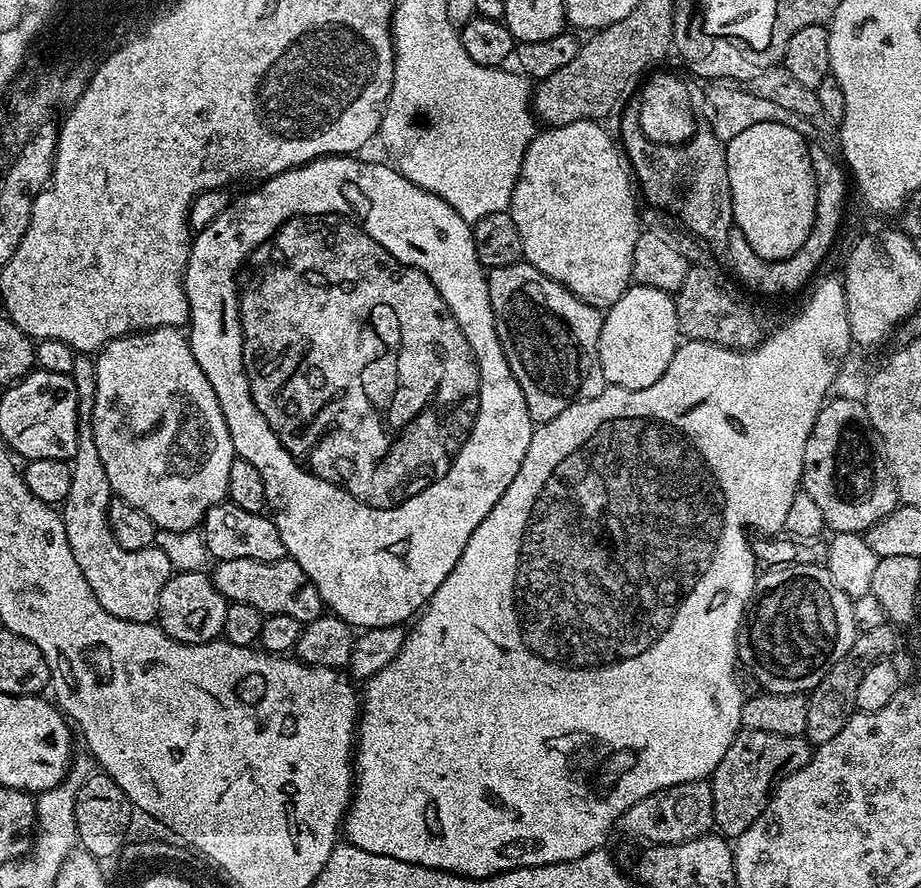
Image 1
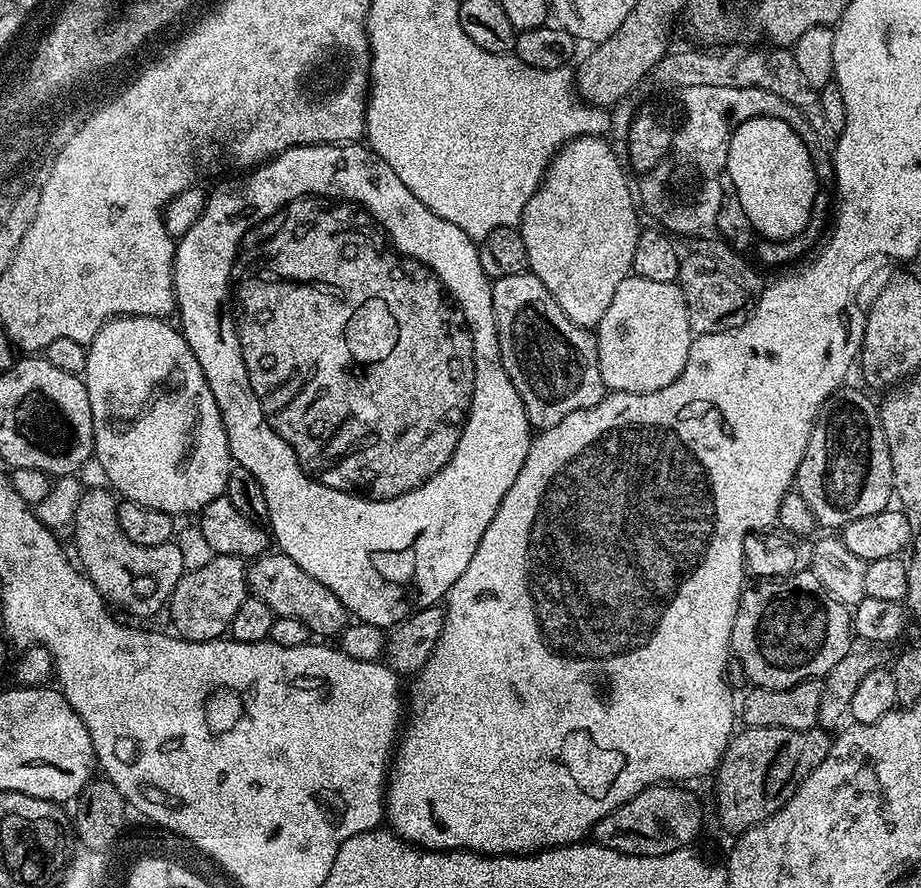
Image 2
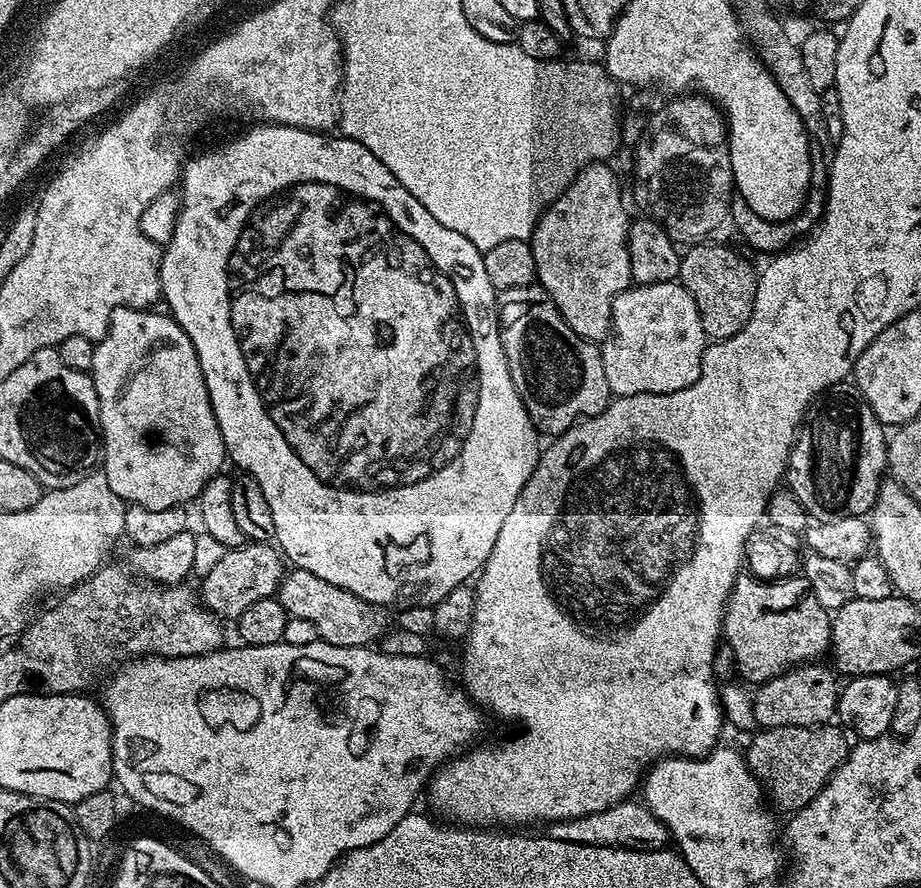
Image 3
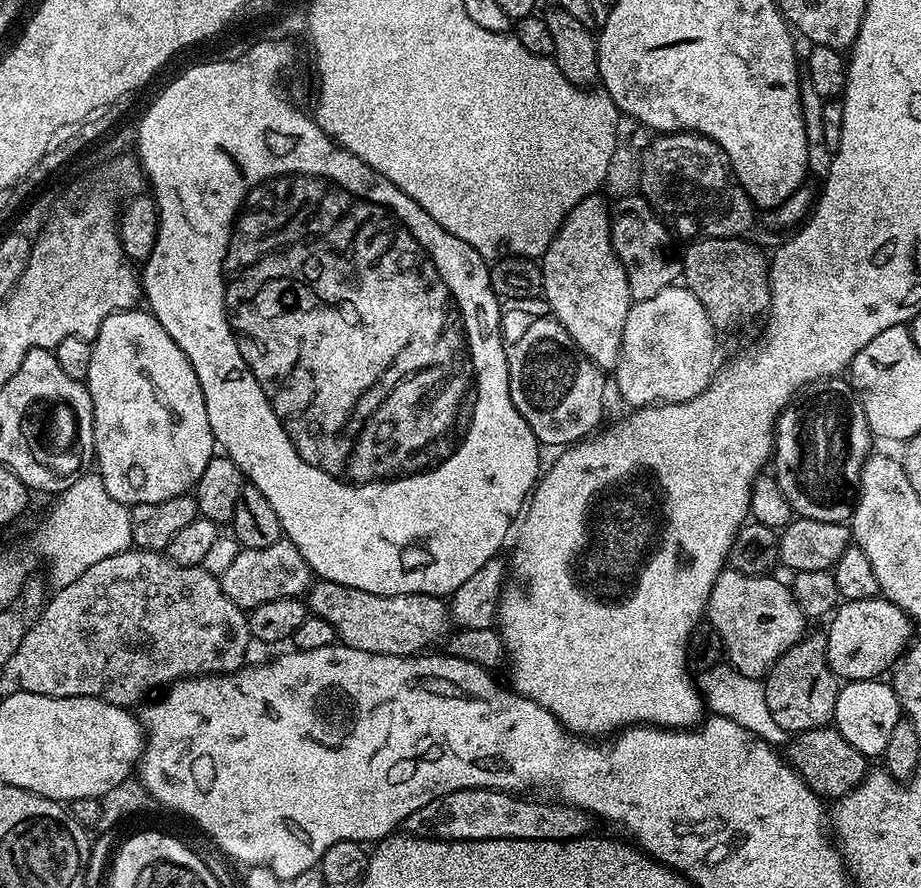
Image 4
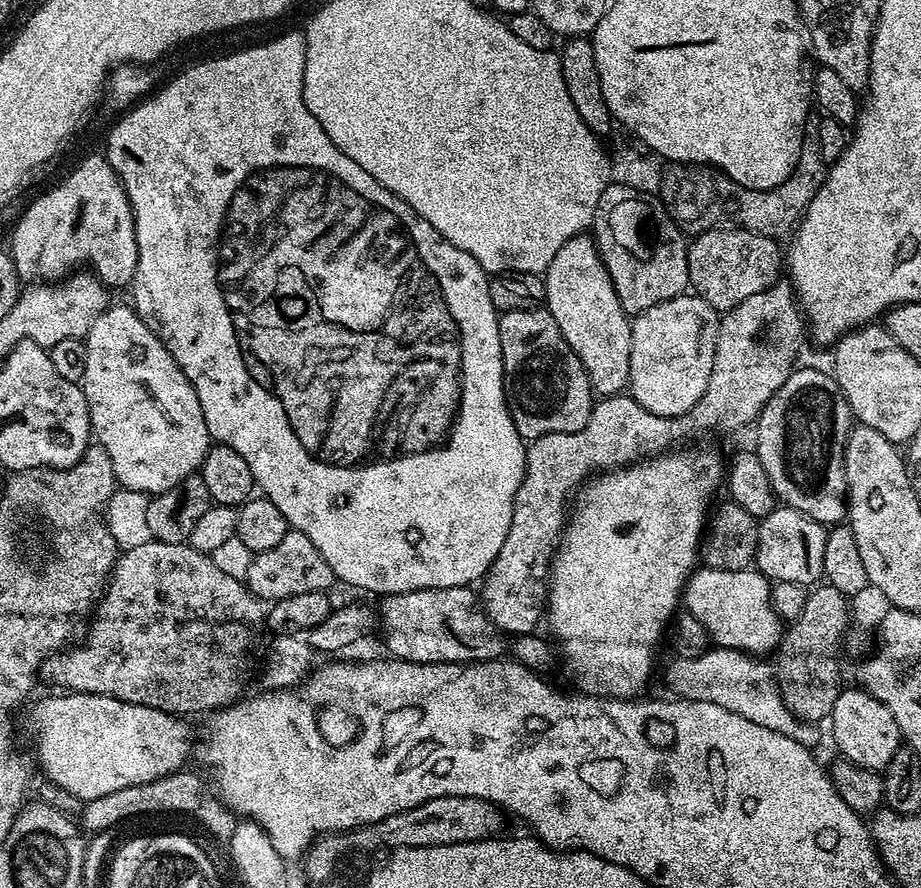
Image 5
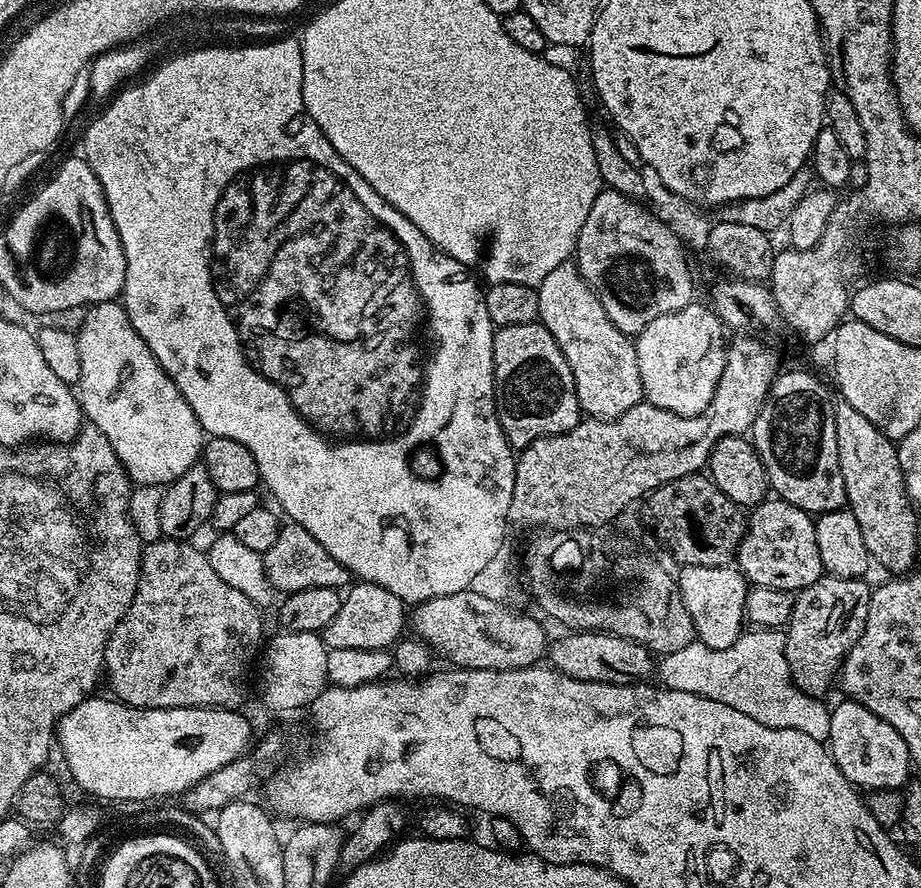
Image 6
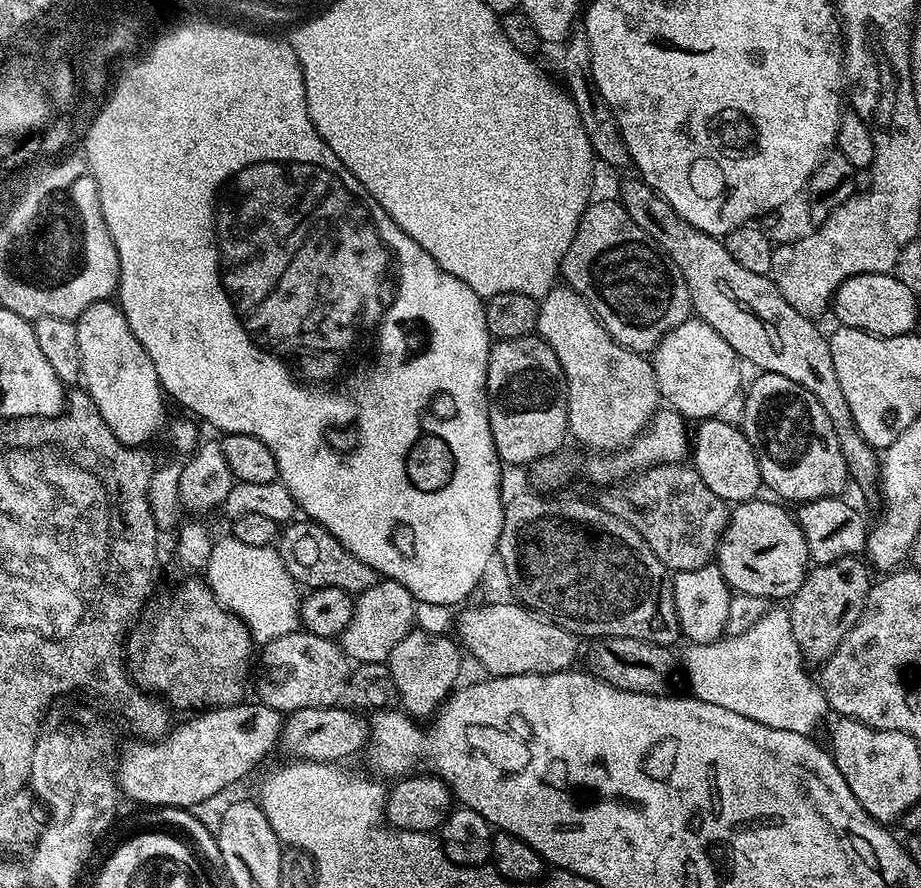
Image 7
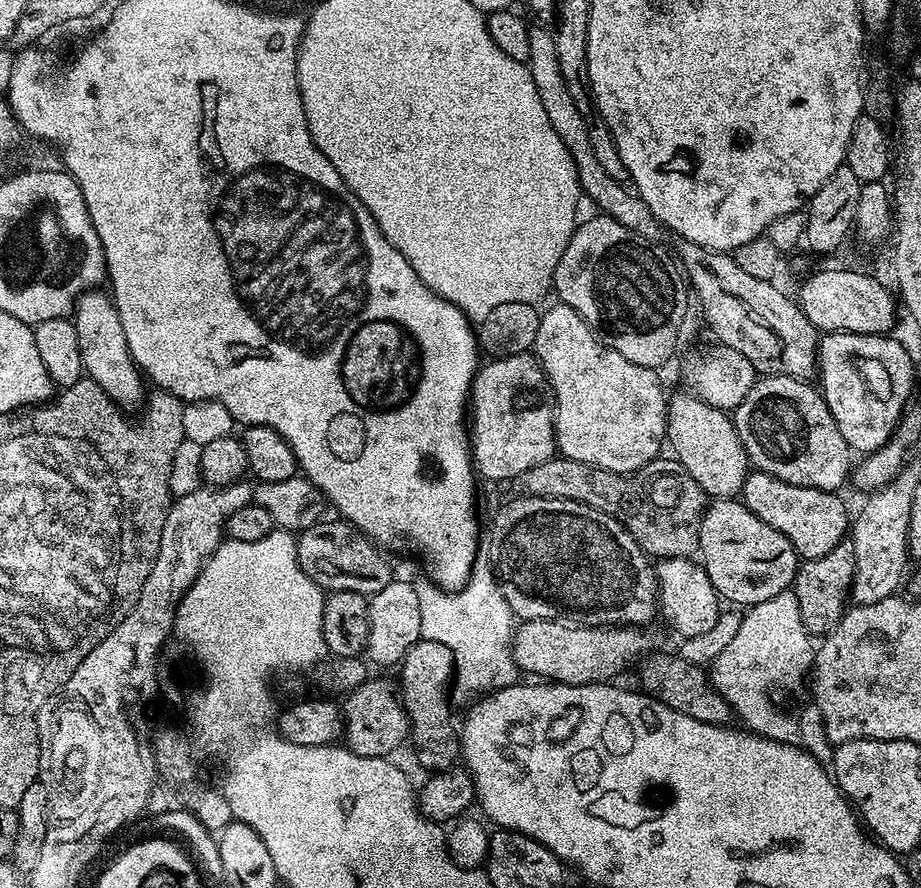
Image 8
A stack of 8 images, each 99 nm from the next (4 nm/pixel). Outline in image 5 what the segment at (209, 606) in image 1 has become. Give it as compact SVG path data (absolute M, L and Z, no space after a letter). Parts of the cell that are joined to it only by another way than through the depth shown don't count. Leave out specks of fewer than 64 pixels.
M289 530L286 538L274 546L274 550L255 553L248 570L246 583L252 593L265 602L275 602L290 598L290 594L310 594L311 592L328 592L334 577L326 558L318 554L318 546L306 538L306 534Z

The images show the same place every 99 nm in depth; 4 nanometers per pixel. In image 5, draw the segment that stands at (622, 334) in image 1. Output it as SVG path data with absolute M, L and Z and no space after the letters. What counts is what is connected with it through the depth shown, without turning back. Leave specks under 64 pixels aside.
M675 296L632 320L630 378L627 391L650 414L681 416L702 398L710 370L714 370L714 350L718 342L720 316L701 296Z

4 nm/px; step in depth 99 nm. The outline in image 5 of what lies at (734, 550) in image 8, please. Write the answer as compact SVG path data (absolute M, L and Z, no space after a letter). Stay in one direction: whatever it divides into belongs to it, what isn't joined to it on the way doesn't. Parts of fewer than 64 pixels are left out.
M787 506L776 507L769 516L759 521L759 525L754 564L769 581L812 586L823 577L828 537L828 528L825 525Z

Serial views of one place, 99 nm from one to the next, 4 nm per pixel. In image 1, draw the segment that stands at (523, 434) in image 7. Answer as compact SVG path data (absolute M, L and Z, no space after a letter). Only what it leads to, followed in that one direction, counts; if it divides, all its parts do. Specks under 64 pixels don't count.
M527 262L489 268L486 275L496 333L506 362L522 386L533 425L545 424L574 402L598 398L606 387L600 365L601 309L579 300Z

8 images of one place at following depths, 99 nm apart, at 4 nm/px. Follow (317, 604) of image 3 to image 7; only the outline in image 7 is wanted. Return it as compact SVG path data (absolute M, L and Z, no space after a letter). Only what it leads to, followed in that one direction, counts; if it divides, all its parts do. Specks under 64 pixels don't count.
M519 602L485 604L482 608L465 607L460 621L455 621L454 632L463 651L472 655L489 677L554 674L569 671L575 665L572 663L576 660L578 640L571 632Z

